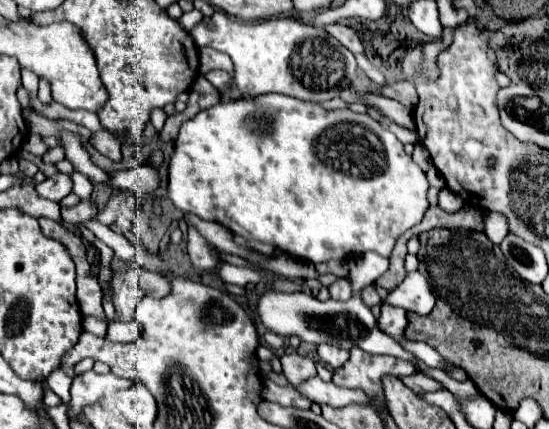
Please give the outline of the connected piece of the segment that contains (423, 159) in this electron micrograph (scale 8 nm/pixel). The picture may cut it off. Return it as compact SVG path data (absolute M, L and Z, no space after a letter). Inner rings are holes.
M414 144L414 154L412 154L412 160L414 160L420 168L424 168L424 172L428 172L428 170L432 168L432 160L428 158L428 152L424 150L424 146L422 146L422 144Z

